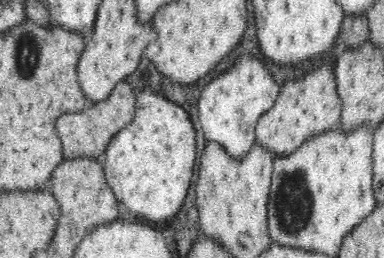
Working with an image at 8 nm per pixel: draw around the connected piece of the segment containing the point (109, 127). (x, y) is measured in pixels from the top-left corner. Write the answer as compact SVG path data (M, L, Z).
M122 79L108 99L98 101L98 103L89 103L83 110L74 111L74 113L64 113L58 117L56 131L62 139L63 159L74 159L74 157L96 157L102 160L102 156L108 147L108 143L114 135L120 131L126 130L126 127L133 123L136 109L137 93L126 79Z

